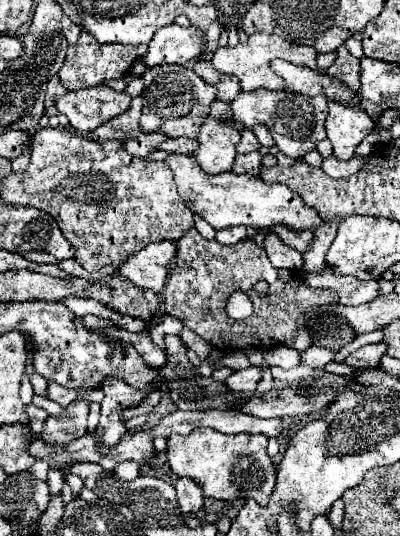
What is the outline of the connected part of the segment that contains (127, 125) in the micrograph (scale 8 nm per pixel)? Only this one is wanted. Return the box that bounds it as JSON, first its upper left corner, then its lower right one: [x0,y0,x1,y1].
[86,96,142,140]

